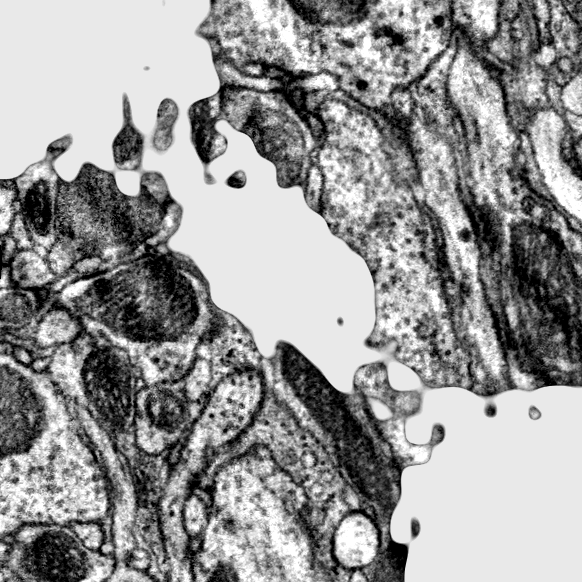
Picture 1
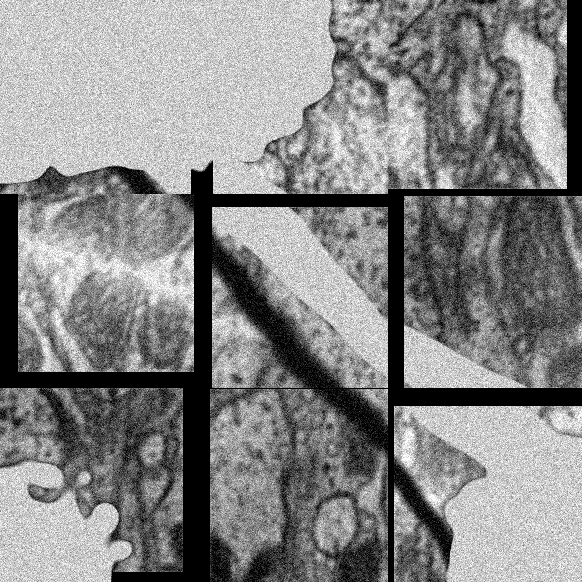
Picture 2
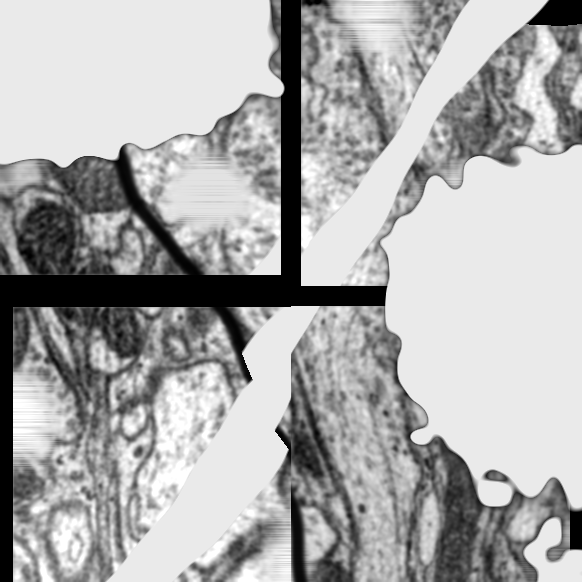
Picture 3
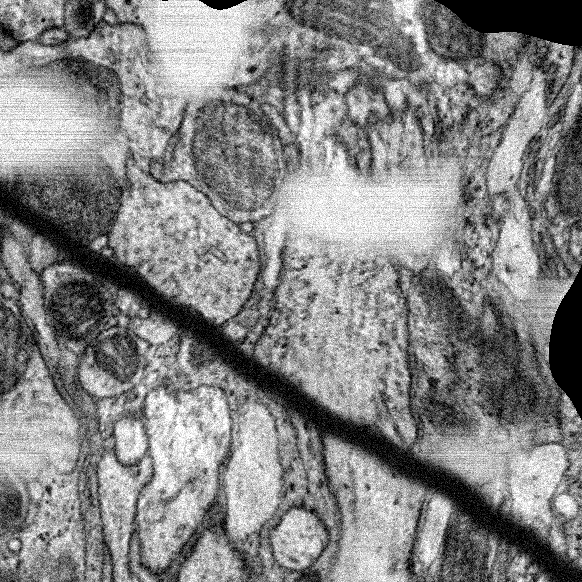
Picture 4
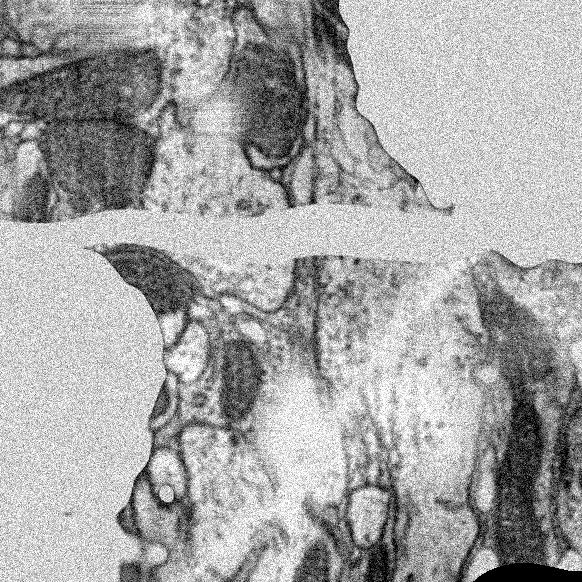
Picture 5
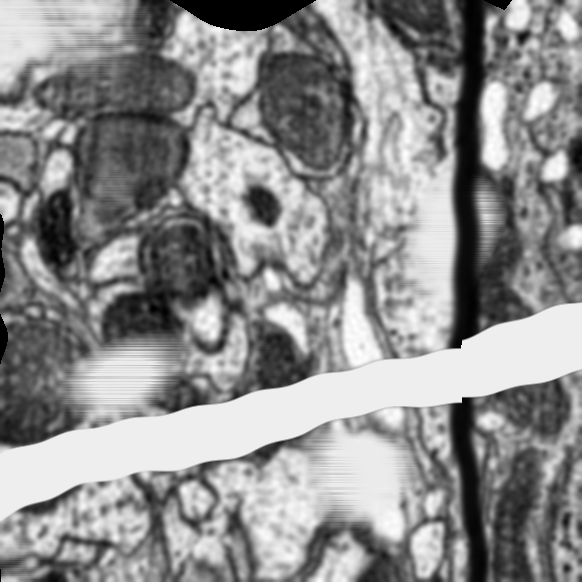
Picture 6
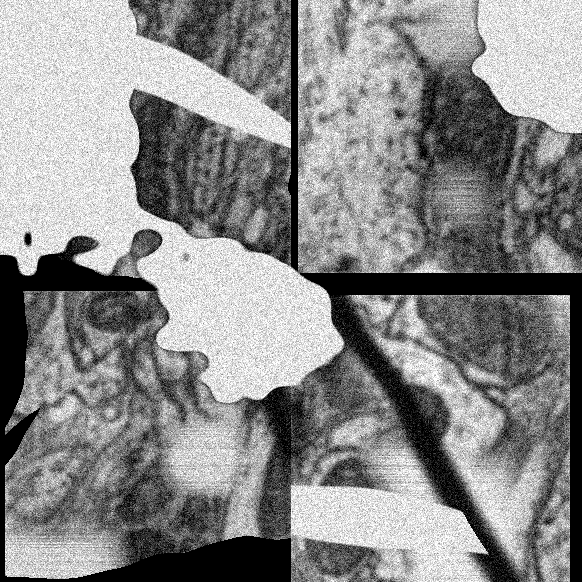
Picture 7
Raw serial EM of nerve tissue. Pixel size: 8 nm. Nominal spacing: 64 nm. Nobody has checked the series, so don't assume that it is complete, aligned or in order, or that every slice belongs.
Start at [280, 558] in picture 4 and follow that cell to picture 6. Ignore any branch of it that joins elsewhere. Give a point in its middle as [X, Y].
[428, 542]

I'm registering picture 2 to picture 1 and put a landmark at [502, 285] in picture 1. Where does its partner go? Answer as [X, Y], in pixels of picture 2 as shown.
[486, 252]

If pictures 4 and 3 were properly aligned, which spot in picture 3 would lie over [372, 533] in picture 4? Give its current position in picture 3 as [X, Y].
[379, 530]

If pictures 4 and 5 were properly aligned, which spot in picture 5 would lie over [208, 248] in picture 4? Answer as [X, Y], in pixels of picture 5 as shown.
[242, 201]

